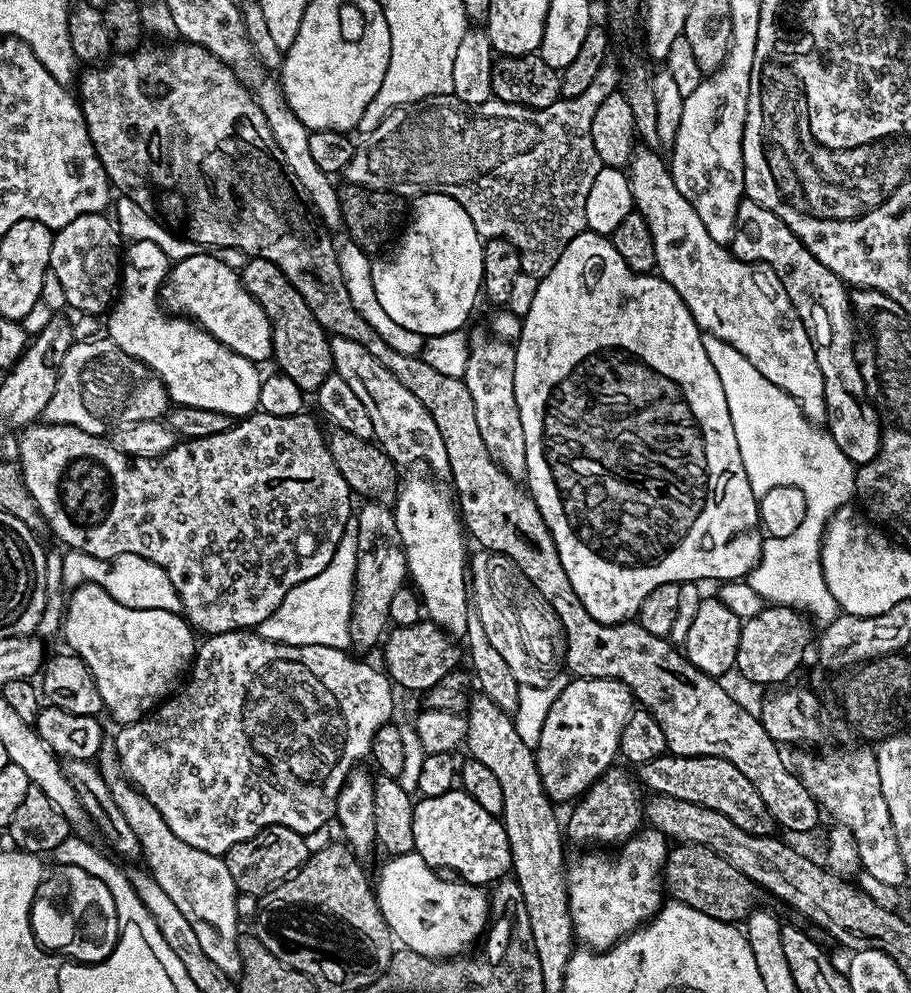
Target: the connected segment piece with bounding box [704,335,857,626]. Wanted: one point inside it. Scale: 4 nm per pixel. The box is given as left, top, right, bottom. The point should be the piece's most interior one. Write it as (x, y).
(780, 447)

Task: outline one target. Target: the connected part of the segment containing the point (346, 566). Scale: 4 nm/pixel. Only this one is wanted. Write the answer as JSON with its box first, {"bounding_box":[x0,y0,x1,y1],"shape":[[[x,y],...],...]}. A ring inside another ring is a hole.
{"bounding_box":[258,531,358,648],"shape":[[[355,531],[342,534],[342,542],[338,542],[338,550],[334,558],[330,558],[330,566],[322,570],[322,574],[314,574],[306,582],[294,586],[286,598],[270,614],[270,618],[258,625],[261,636],[279,644],[290,646],[330,646],[331,648],[352,648],[350,638],[350,614],[352,613],[352,590],[356,586],[356,547],[358,538]]]}

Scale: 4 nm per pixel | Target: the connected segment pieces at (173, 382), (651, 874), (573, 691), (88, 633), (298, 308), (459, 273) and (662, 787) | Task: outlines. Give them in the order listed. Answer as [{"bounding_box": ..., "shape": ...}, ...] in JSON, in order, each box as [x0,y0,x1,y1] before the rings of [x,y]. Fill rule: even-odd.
[{"bounding_box":[106,240,262,418],"shape":[[[133,240],[123,249],[118,295],[106,316],[107,339],[114,341],[127,356],[145,364],[149,372],[155,372],[156,377],[168,389],[168,398],[173,405],[214,410],[218,414],[226,414],[233,418],[253,415],[260,407],[262,372],[256,369],[259,367],[253,361],[242,358],[242,354],[234,354],[234,350],[230,350],[227,344],[218,342],[218,338],[214,338],[199,324],[165,311],[161,296],[169,271],[170,258],[154,242]]]},{"bounding_box":[567,826,670,949],"shape":[[[648,826],[619,845],[613,860],[604,856],[580,856],[567,865],[568,905],[572,934],[585,949],[612,948],[619,940],[644,927],[666,900],[662,875],[670,844],[661,832]]]},{"bounding_box":[535,678,634,801],"shape":[[[572,678],[568,685],[560,688],[558,698],[554,698],[554,706],[546,714],[546,722],[542,724],[542,734],[535,748],[538,774],[542,778],[542,786],[548,799],[575,801],[584,795],[593,782],[607,768],[617,763],[622,738],[622,726],[626,726],[626,718],[634,711],[632,691],[622,682],[606,678]]]},{"bounding_box":[64,584,198,726],"shape":[[[82,584],[79,588],[71,589],[70,595],[72,595],[72,597],[68,600],[68,609],[64,612],[65,642],[72,647],[69,649],[71,649],[75,655],[82,658],[82,662],[86,662],[86,666],[98,686],[98,694],[104,703],[104,712],[107,713],[107,715],[112,715],[113,718],[117,720],[117,725],[120,726],[138,722],[144,716],[149,715],[161,702],[169,699],[170,694],[175,693],[178,685],[185,679],[186,673],[191,669],[193,659],[196,655],[198,647],[197,633],[180,612],[171,612],[170,610],[138,610],[130,606],[122,606],[118,602],[114,602],[114,598],[110,598],[110,594],[106,594],[106,590],[102,590],[102,586]]]},{"bounding_box":[239,256,333,394],"shape":[[[257,256],[245,259],[244,268],[239,269],[240,280],[247,292],[256,299],[266,310],[266,314],[272,323],[272,350],[271,355],[276,356],[276,364],[279,371],[286,378],[294,381],[294,384],[306,394],[315,394],[326,382],[328,376],[333,375],[332,366],[332,341],[329,333],[314,318],[306,298],[294,290],[290,278],[274,266],[274,262],[266,262],[266,258]]]},{"bounding_box":[372,192,484,338],"shape":[[[424,192],[415,197],[410,204],[410,223],[391,252],[392,256],[372,261],[382,310],[398,326],[406,326],[406,330],[425,338],[461,331],[484,287],[484,240],[474,230],[464,207],[441,192]]]},{"bounding_box":[638,754,777,836],"shape":[[[665,754],[654,758],[654,762],[639,765],[638,779],[647,791],[649,788],[649,793],[709,807],[710,810],[726,814],[731,822],[750,834],[771,836],[777,831],[776,820],[768,813],[766,802],[762,802],[762,794],[754,790],[754,782],[750,782],[750,778],[746,778],[746,774],[742,774],[734,762],[726,762],[726,758]]]}]

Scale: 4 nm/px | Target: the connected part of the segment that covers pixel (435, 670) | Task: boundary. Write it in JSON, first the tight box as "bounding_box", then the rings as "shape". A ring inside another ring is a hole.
{"bounding_box":[382,622,460,694],"shape":[[[431,622],[413,624],[410,628],[396,626],[387,633],[386,639],[382,644],[385,664],[383,664],[383,667],[386,669],[388,678],[393,685],[400,687],[401,684],[408,692],[423,694],[430,690],[430,686],[434,686],[434,682],[439,682],[441,678],[446,678],[446,674],[457,671],[458,664],[456,664],[456,659],[459,658],[460,652],[456,649],[456,644],[457,641],[453,637]]]}

